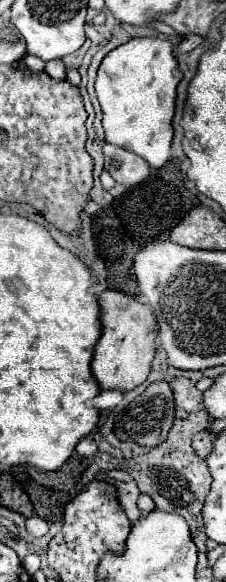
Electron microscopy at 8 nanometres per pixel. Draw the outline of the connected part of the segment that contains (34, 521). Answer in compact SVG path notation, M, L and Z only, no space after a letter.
M31 516L27 520L27 532L31 536L35 536L35 538L41 538L41 536L45 536L49 532L49 524L43 518L39 518L39 516Z

